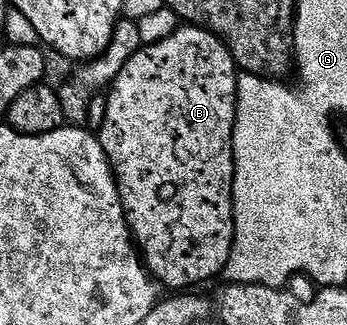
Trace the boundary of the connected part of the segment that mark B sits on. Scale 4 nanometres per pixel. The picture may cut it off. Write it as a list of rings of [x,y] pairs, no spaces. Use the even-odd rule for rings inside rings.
[[[188,23],[178,27],[169,38],[153,45],[142,44],[141,50],[119,71],[119,75],[108,90],[109,102],[105,105],[105,118],[101,121],[99,136],[101,146],[107,155],[109,165],[113,169],[113,178],[117,180],[117,190],[123,203],[125,218],[134,242],[139,246],[139,252],[145,262],[146,269],[154,278],[169,291],[189,291],[192,285],[201,285],[212,277],[221,277],[225,272],[225,264],[233,250],[233,128],[237,122],[237,79],[239,70],[229,48],[223,44],[210,29],[201,29]]]

